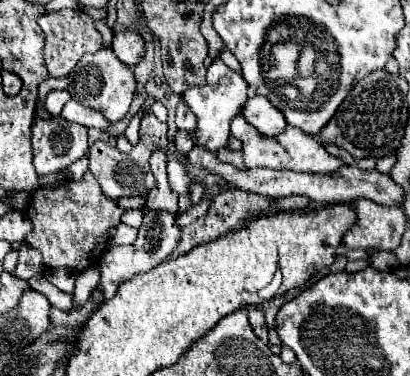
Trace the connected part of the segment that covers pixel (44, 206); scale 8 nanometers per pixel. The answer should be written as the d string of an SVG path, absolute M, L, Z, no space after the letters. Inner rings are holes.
M86 172L82 180L64 180L58 186L40 186L32 192L26 216L32 222L32 232L24 242L42 254L46 270L82 272L98 262L98 246L108 244L108 230L120 224L120 216L128 208L140 208L144 198L106 198L92 172Z

